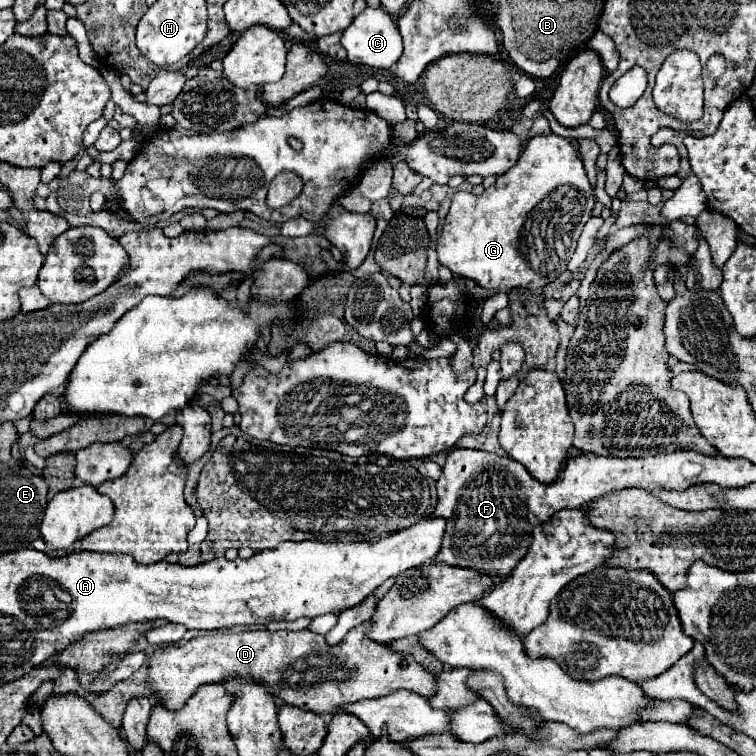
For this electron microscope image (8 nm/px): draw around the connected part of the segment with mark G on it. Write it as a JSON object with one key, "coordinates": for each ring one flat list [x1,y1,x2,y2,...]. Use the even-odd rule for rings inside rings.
{"coordinates":[[553,132,537,134,525,144,517,164,497,176,495,184,485,188,483,194,457,192,453,196,453,204,435,246,439,264,491,292,509,292,513,288,539,290,565,272,573,250,577,248,579,234,591,218,593,204,593,188,573,144]]}

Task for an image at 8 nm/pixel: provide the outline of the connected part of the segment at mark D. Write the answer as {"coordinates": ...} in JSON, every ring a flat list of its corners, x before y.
{"coordinates":[[363,622,363,626,353,628,347,632,347,636,341,640,341,644,327,648,327,642,323,636,313,634,309,630,301,632,287,632,287,630,251,630,251,632,239,632,239,634,213,634,213,636,199,636,183,646,163,646,157,648,149,656,149,674,147,674,147,686,151,688,153,696,159,700,161,706,167,710,179,710,193,692,203,684,221,684,231,678,253,678,255,682,263,684,271,696,277,696,285,700,289,706,297,706,301,710,311,710,315,714,331,714,339,704,345,702,357,702,357,700,373,700,379,696,387,696,395,690,411,690,421,696,429,696,435,692,435,676,427,670,419,668,415,660,407,654,391,652,385,644,375,644,373,640,365,638,369,622]]}

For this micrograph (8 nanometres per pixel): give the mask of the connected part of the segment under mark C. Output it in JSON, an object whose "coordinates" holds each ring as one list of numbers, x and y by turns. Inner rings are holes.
{"coordinates":[[365,8,353,20,353,24,343,32,341,46,347,50,349,62,363,64,369,68,379,68,379,70,391,68,401,58,401,52,403,52,399,30,395,28,393,18,383,8]]}

